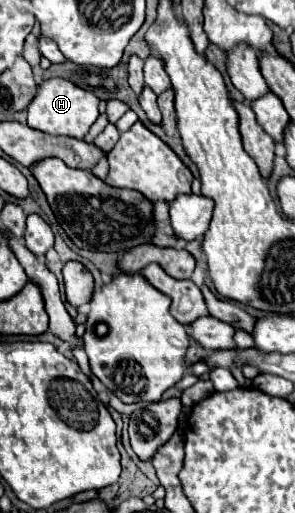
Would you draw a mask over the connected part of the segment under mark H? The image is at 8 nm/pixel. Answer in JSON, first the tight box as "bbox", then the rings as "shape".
{"bbox":[27,79,99,139],"shape":[[[47,79],[39,85],[39,91],[31,105],[27,107],[27,125],[49,135],[67,135],[83,139],[89,127],[97,121],[99,115],[99,97],[91,91],[85,91],[65,79]]]}

